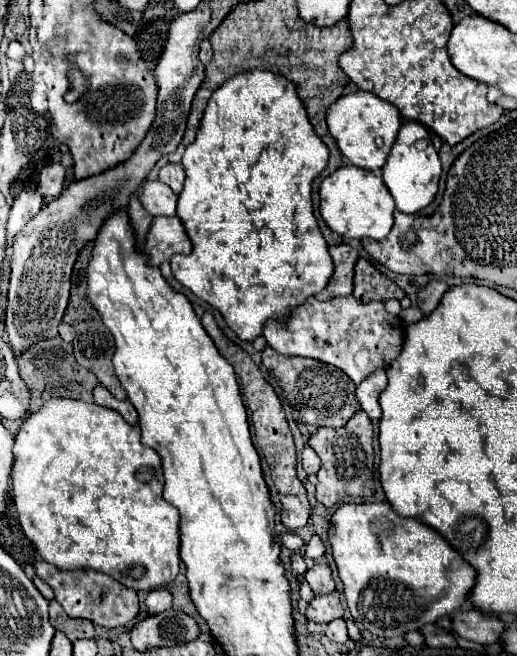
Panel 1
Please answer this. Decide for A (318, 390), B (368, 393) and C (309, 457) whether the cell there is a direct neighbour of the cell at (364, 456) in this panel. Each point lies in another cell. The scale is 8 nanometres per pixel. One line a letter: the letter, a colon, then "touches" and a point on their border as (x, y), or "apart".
A: touches (343, 425)
B: touches (366, 414)
C: touches (318, 457)

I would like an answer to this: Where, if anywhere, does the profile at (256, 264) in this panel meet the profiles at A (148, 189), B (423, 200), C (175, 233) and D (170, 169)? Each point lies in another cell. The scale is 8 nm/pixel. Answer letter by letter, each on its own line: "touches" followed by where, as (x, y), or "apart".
A: touches (176, 204)
B: apart
C: touches (188, 237)
D: touches (185, 177)

